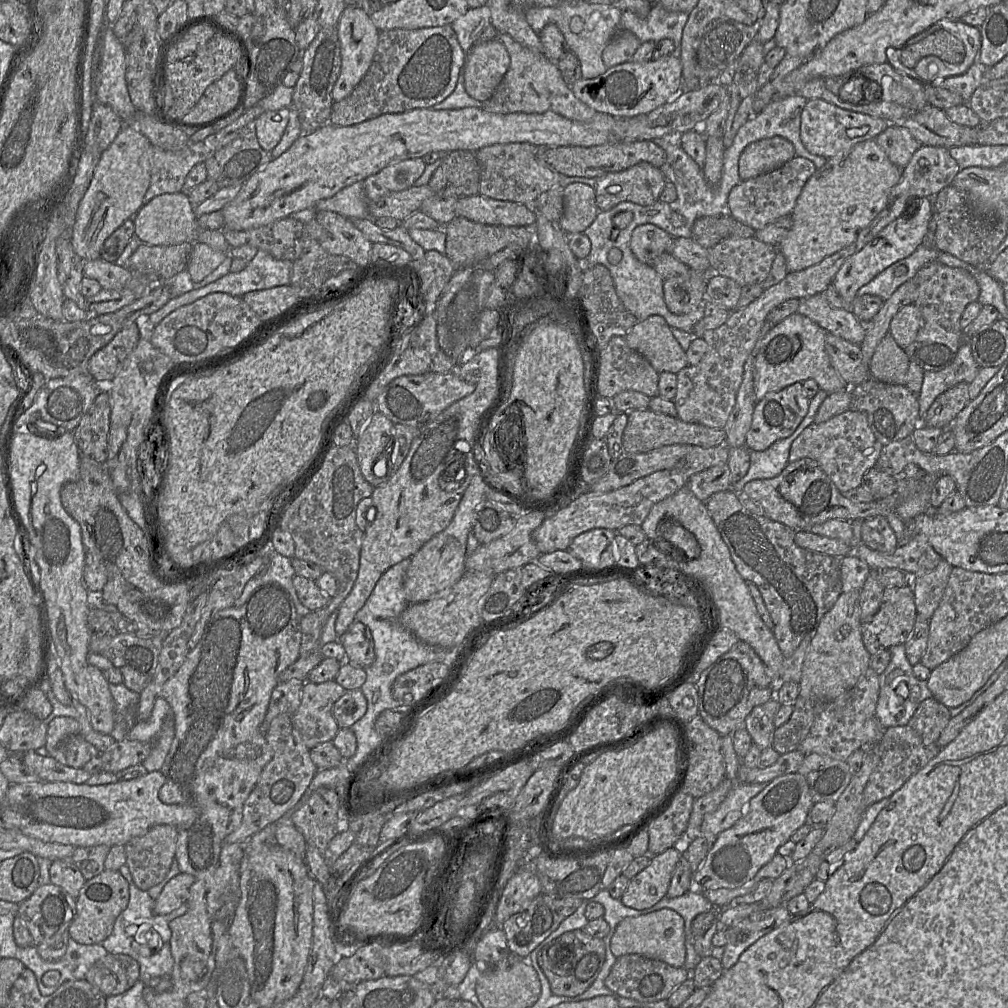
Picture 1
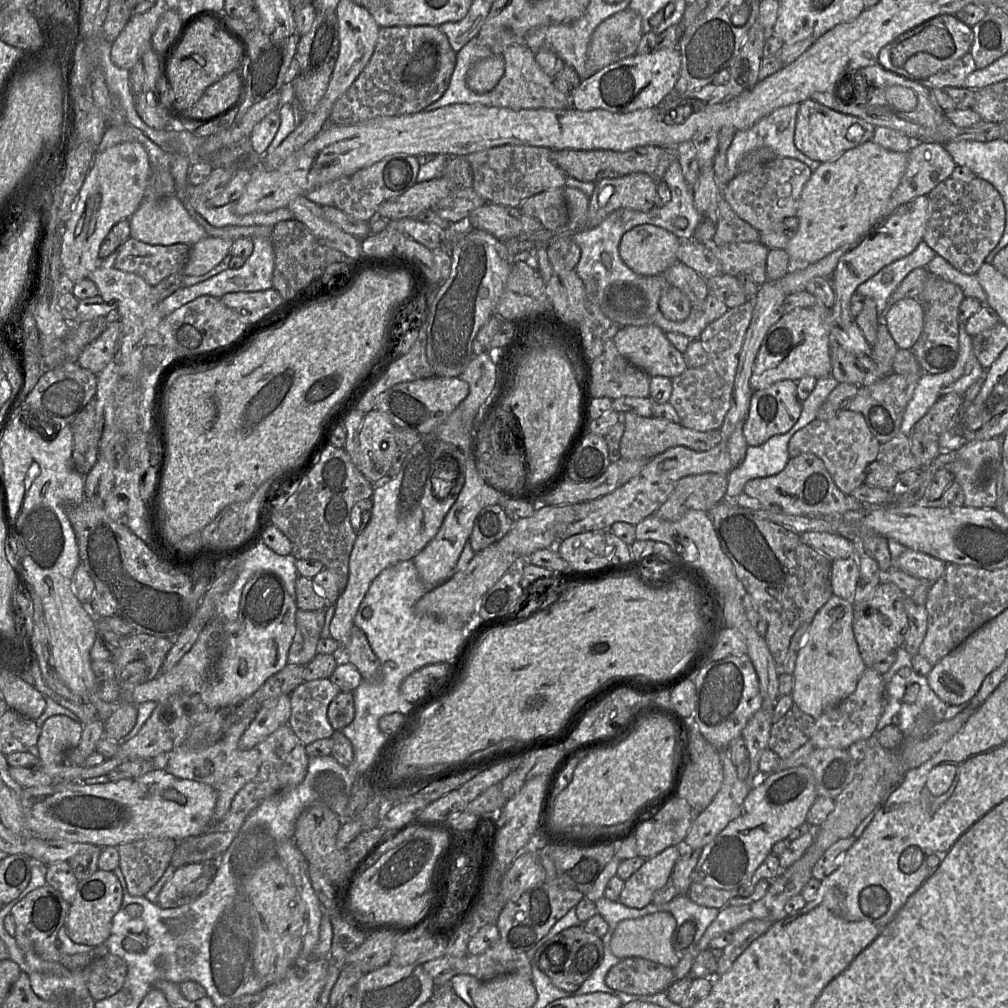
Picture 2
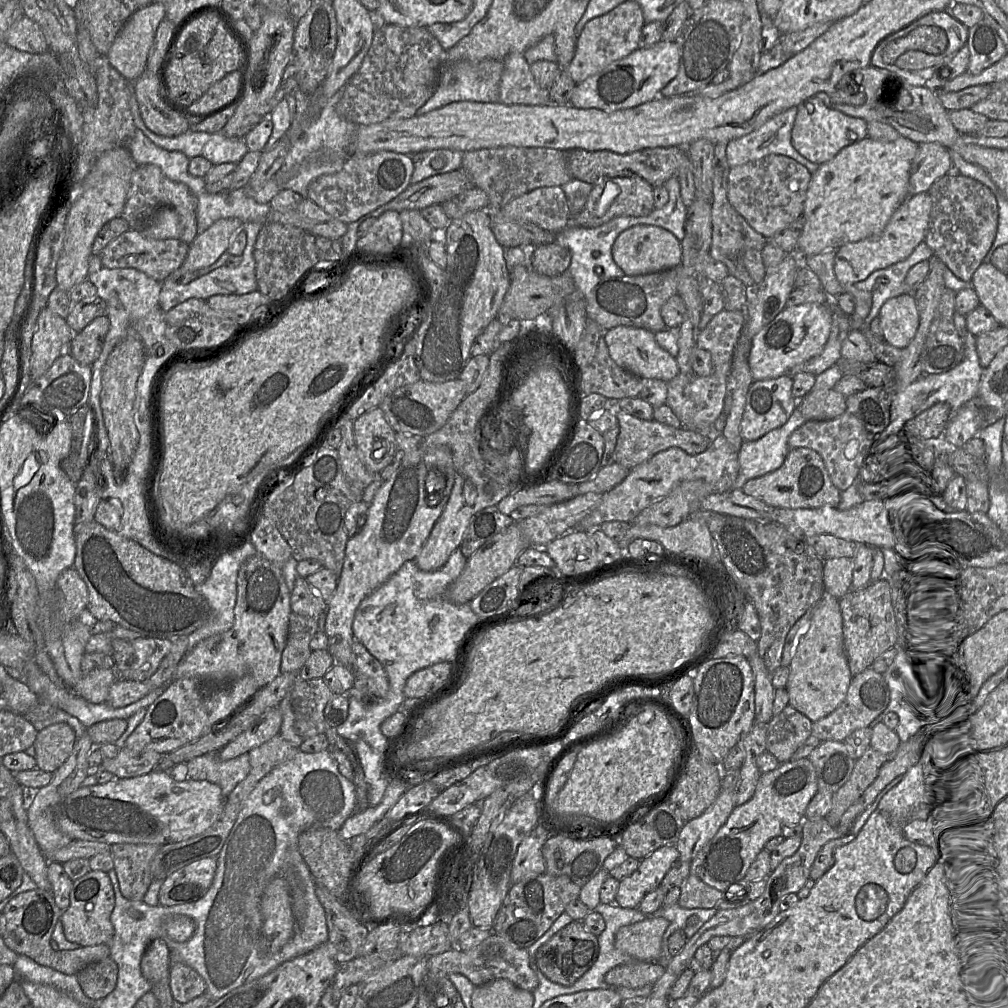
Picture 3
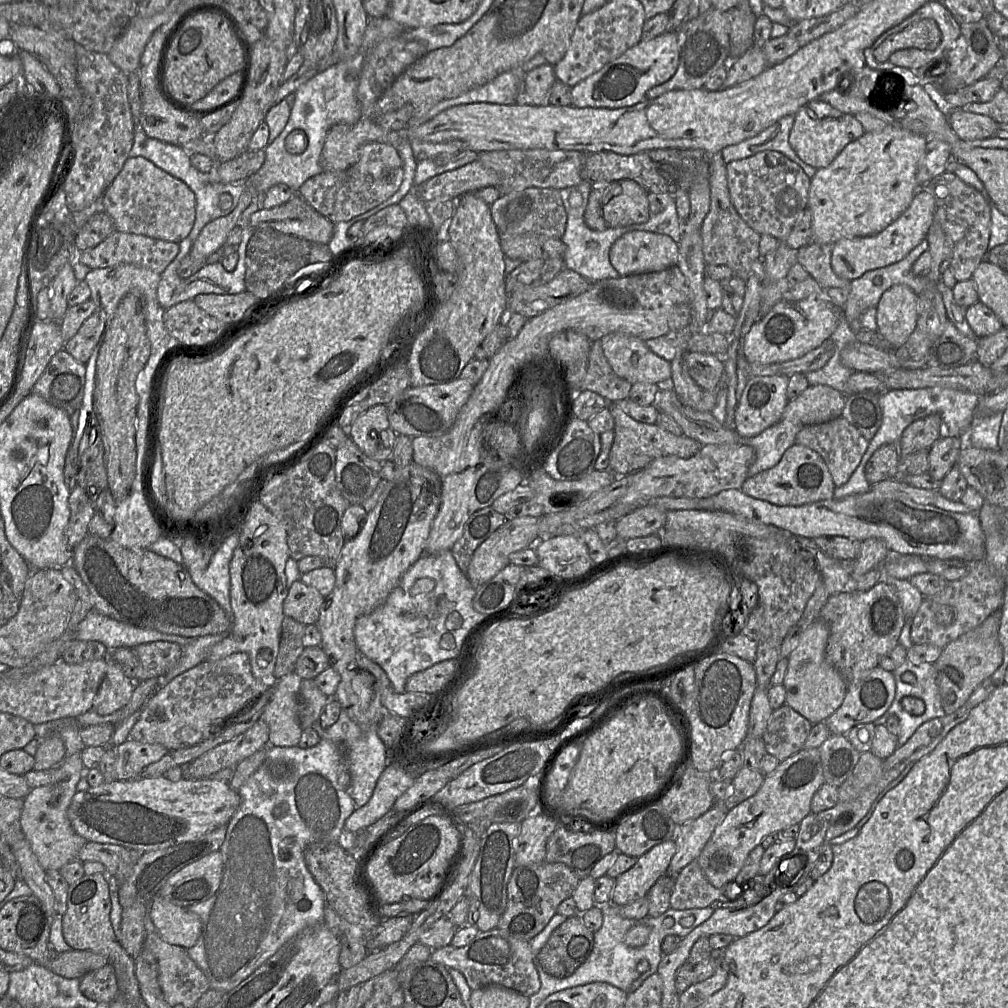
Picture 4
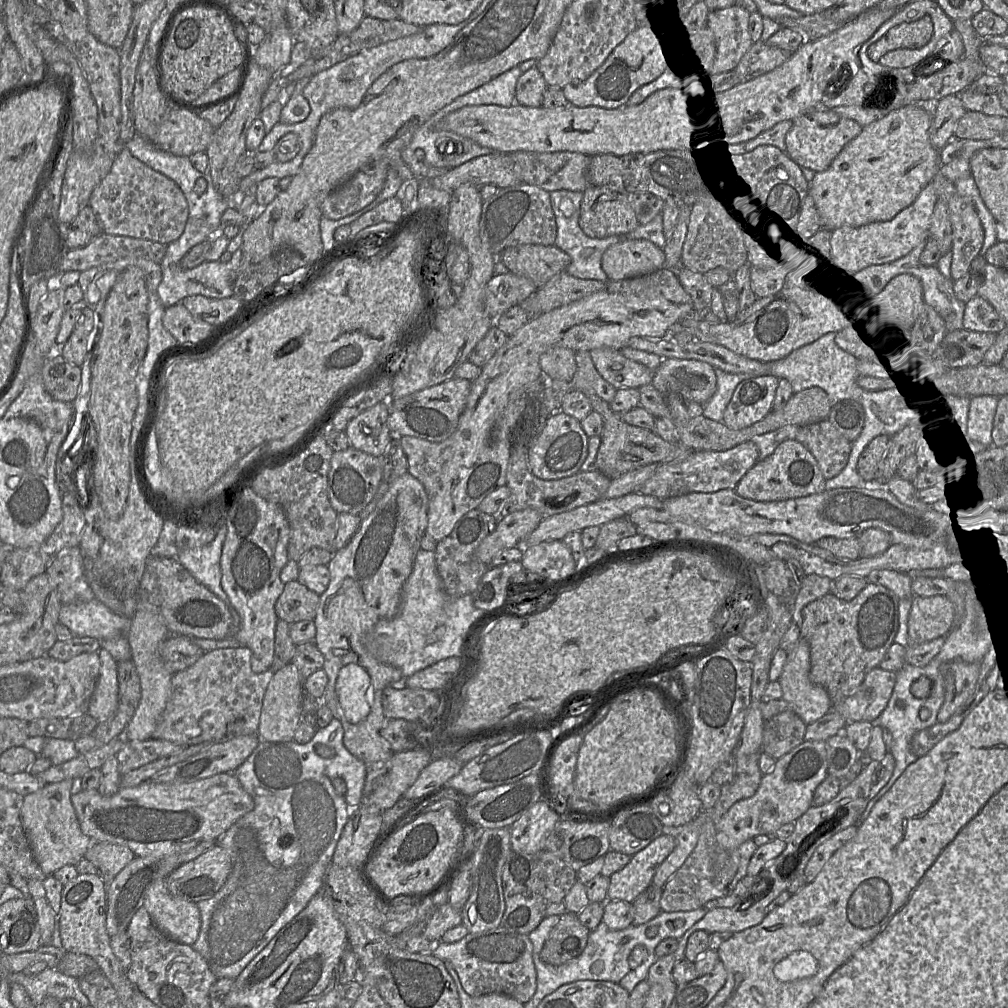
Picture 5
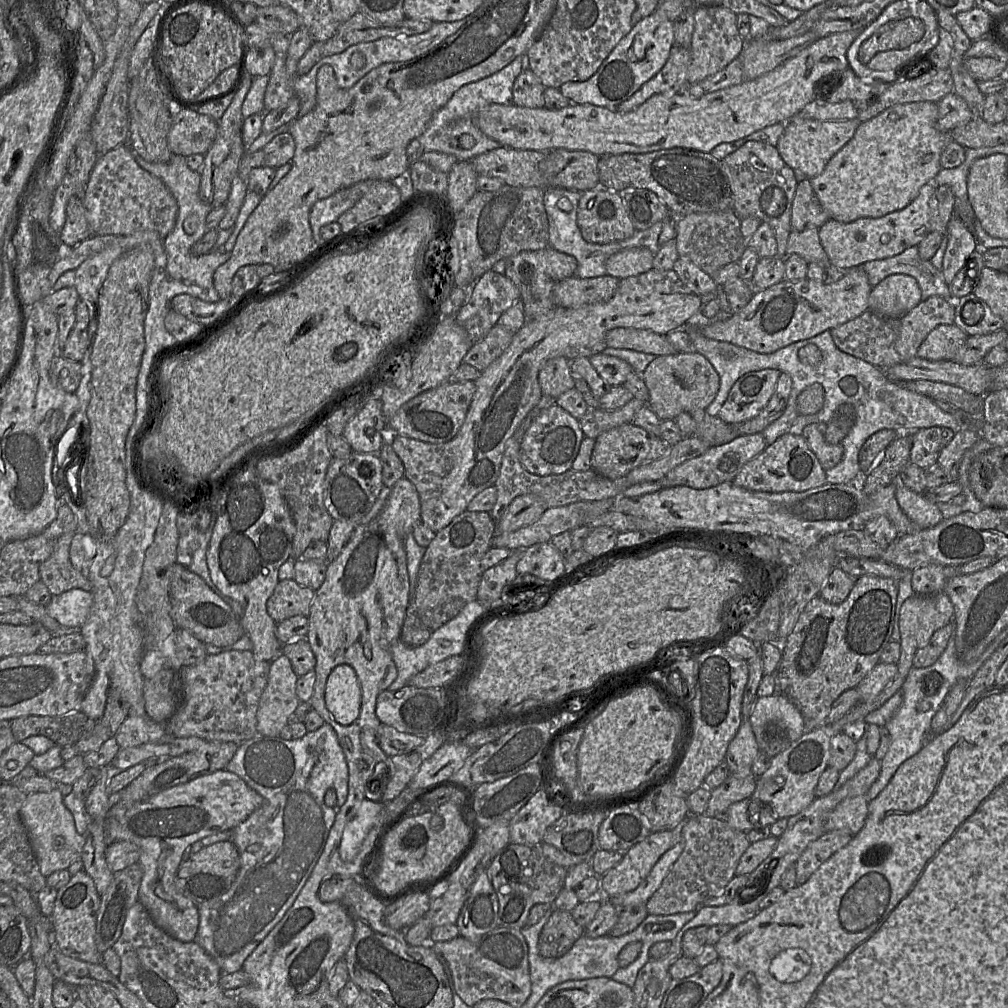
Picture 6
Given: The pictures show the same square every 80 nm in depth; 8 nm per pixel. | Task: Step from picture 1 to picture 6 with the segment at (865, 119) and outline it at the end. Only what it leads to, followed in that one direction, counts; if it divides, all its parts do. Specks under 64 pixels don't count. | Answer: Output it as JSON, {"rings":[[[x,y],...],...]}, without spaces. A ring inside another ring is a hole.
{"rings":[[[793,117],[785,123],[776,148],[794,172],[801,172],[811,179],[823,172],[829,160],[854,136],[860,123],[858,119],[815,120]]]}

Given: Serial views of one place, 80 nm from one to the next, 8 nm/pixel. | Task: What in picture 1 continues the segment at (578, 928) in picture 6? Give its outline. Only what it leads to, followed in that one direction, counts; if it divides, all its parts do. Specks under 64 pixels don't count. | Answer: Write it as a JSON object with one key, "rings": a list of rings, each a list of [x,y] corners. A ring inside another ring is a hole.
{"rings":[[[583,929],[566,932],[543,948],[538,963],[546,975],[554,995],[575,997],[584,993],[596,980],[605,962],[603,939],[595,938]]]}

